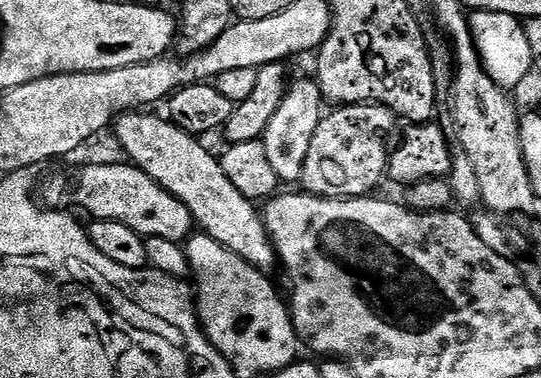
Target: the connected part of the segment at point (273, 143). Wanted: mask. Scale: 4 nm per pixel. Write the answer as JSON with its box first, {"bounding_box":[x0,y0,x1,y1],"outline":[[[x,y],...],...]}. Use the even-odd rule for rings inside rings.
{"bounding_box":[262,79,322,186],"outline":[[[293,79],[288,85],[288,93],[282,98],[282,106],[274,110],[274,118],[270,118],[270,126],[266,126],[262,143],[266,146],[266,155],[270,157],[270,166],[274,166],[274,174],[278,174],[285,185],[292,186],[299,181],[306,154],[310,154],[314,130],[318,130],[322,119],[320,104],[322,97],[315,79]]]}

